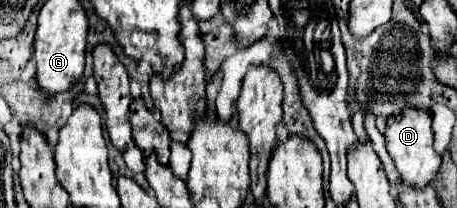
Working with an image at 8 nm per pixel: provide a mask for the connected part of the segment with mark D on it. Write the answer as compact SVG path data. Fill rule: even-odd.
M411 109L403 111L401 115L389 117L387 119L387 131L385 131L385 141L387 141L387 151L395 161L397 171L401 173L401 179L409 183L415 189L423 189L439 173L441 165L441 155L433 149L433 129L431 129L431 115L423 109Z

